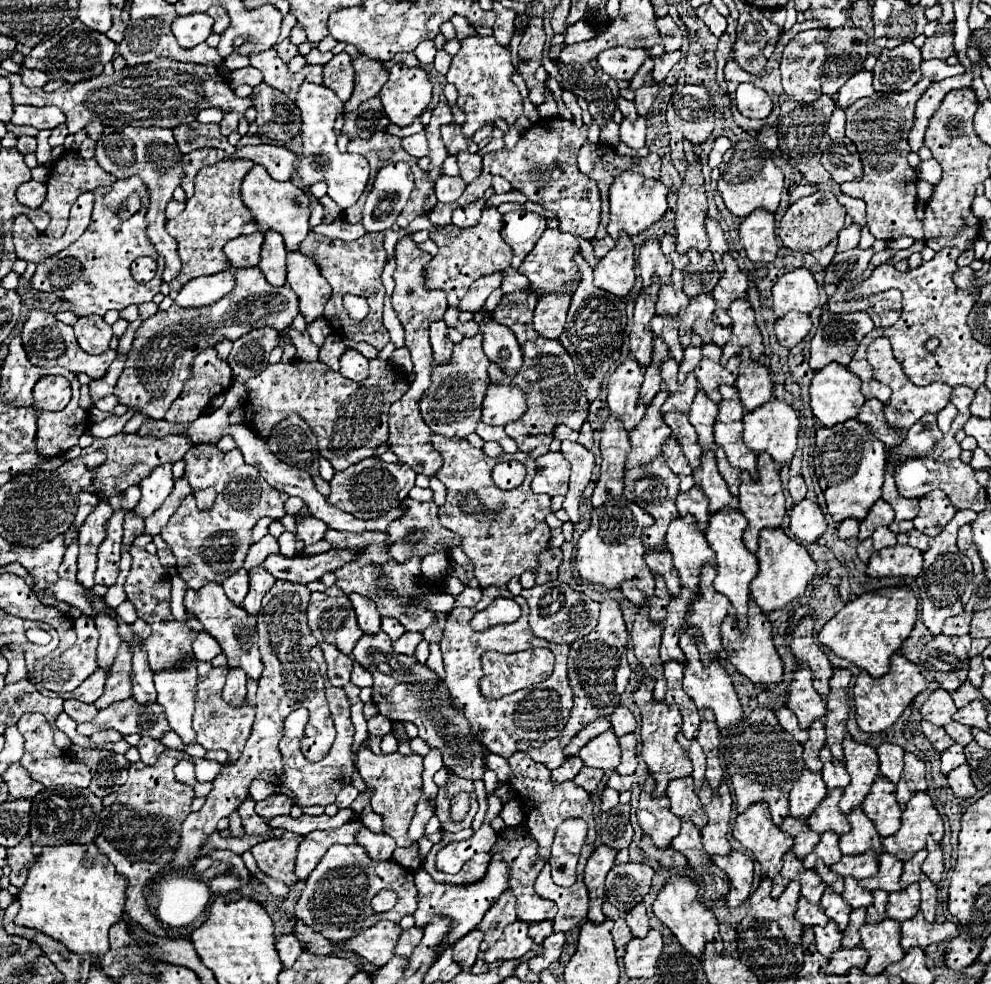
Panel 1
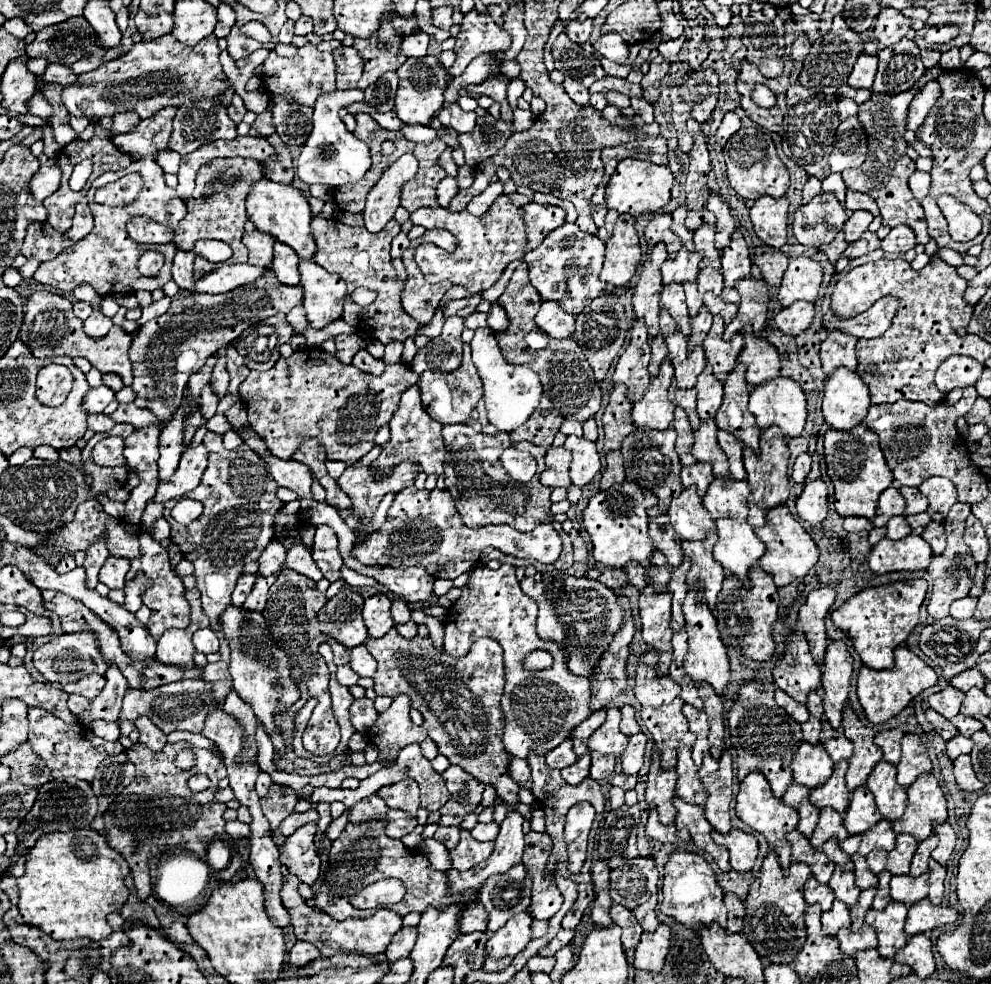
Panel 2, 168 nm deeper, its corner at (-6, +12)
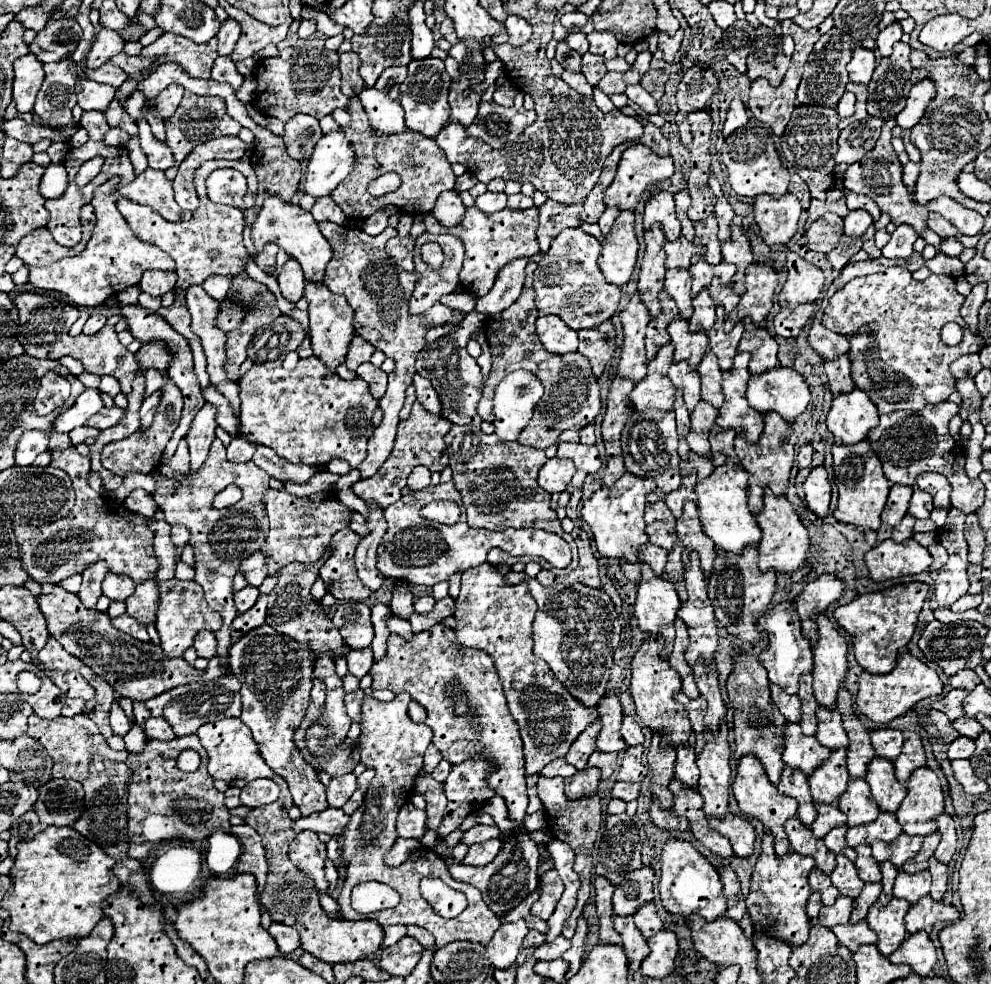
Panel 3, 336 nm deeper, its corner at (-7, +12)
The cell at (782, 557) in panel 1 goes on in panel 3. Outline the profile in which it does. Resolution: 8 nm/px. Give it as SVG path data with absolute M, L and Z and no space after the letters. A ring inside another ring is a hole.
M770 489L764 491L764 509L756 515L758 525L762 529L762 539L758 545L758 567L760 571L776 571L776 573L794 573L798 571L808 557L810 539L806 527L800 523L800 517L796 515L794 507L788 503L786 497L776 497Z

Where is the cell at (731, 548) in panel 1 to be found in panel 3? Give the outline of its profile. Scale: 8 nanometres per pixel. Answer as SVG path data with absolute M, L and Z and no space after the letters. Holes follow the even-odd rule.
M726 461L722 467L716 467L708 479L696 485L702 529L714 541L714 545L726 553L740 555L744 547L756 547L762 537L756 517L748 511L746 481L748 481L748 473L734 461Z

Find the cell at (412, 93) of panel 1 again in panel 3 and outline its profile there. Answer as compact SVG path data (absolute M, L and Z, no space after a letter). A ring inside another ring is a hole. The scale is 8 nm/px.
M436 57L414 59L408 63L408 75L400 85L400 105L406 113L406 127L410 131L422 133L424 137L436 137L438 131L450 119L450 103L448 103L450 75L444 69L444 61Z

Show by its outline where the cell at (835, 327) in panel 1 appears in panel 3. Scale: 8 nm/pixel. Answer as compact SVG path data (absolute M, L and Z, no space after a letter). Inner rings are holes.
M848 353L824 361L824 371L826 371L826 375L828 375L828 383L830 383L832 393L850 391L850 389L854 387L852 375L850 375L850 365L852 365L852 363L850 363Z

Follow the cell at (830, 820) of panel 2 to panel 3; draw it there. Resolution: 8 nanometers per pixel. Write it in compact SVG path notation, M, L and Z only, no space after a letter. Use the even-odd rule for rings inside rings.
M818 803L816 809L818 809L818 817L810 827L814 837L822 839L830 829L846 825L846 815L838 809L838 805L822 805L822 803Z

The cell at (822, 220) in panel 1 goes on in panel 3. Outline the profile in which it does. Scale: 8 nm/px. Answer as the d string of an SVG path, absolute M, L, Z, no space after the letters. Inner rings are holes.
M824 213L806 229L808 247L820 253L832 251L838 245L840 237L842 237L842 217L838 217L836 213Z

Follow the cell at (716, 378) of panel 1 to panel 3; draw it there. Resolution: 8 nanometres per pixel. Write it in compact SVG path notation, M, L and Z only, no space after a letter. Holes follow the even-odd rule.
M718 305L716 307L716 323L708 331L708 339L710 339L712 353L718 357L720 369L728 371L732 367L732 359L736 355L736 347L738 347L738 341L742 339L744 329L742 329L742 325L736 325L730 333L724 333L724 319L726 319L726 313Z

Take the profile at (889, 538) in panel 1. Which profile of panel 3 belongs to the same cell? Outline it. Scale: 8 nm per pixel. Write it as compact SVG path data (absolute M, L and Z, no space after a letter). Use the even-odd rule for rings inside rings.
M904 515L904 519L900 521L900 525L894 527L892 539L894 539L896 543L910 539L910 537L914 535L914 531L912 531L912 529L914 529L914 523L916 523L916 519L912 519L912 515Z

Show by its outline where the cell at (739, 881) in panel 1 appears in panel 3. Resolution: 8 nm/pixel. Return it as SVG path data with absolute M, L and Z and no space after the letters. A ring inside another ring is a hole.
M728 813L722 821L710 817L708 823L710 823L710 827L714 831L718 831L720 835L724 835L724 837L730 839L736 857L750 857L752 855L756 831L754 831L754 827L744 817Z

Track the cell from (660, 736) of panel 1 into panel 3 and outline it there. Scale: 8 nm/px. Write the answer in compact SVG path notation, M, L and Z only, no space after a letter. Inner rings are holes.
M646 639L640 647L640 651L632 659L632 683L630 683L630 695L636 703L636 715L642 719L646 727L662 735L664 745L678 747L680 743L688 741L688 735L692 731L688 713L684 707L674 699L674 695L682 689L682 679L676 671L672 671L666 663L666 659L660 659L662 651L662 639Z

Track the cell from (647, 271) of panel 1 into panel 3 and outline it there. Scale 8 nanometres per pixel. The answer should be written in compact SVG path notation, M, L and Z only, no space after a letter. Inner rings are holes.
M656 191L646 201L644 229L650 229L652 225L660 225L668 241L676 241L680 237L680 221L674 213L674 197L666 191Z

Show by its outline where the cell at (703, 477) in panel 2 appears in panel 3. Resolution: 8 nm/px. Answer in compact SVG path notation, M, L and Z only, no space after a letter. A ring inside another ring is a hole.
M692 453L688 461L680 463L680 469L682 469L682 477L690 475L692 471L696 471L698 479L702 481L702 479L706 479L714 471L714 465L712 465L712 461L708 457L698 457L696 453Z

